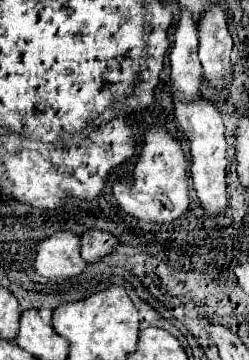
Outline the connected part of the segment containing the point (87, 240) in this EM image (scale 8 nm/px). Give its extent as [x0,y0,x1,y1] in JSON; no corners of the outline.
[82,230,118,264]

